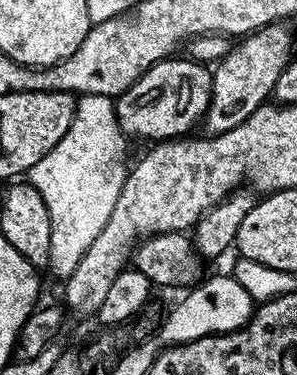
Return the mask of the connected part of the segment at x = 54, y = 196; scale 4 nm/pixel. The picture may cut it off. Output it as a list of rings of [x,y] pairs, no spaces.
[[[109,95],[81,96],[75,102],[68,133],[28,172],[28,182],[43,197],[51,221],[48,271],[62,281],[80,265],[80,257],[88,253],[92,241],[100,237],[104,225],[108,225],[108,217],[112,217],[112,209],[116,209],[116,197],[120,197],[120,189],[124,189],[128,139],[122,134],[114,104],[115,100]]]

